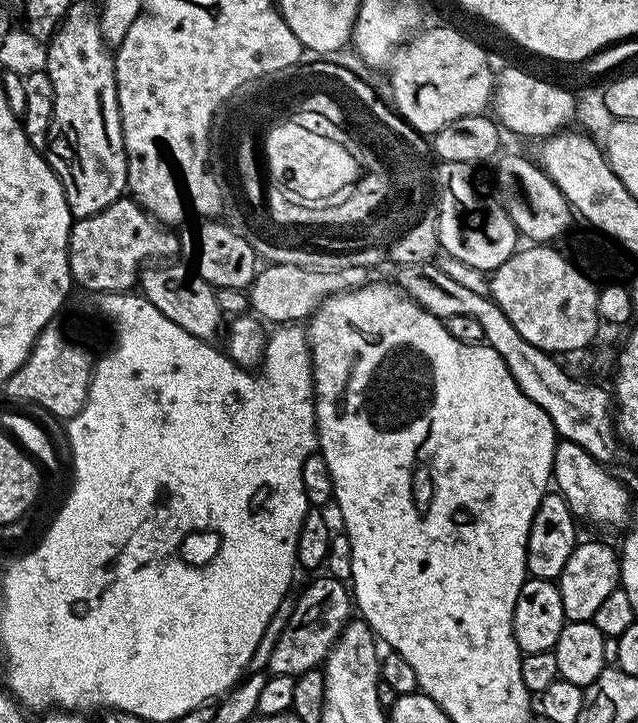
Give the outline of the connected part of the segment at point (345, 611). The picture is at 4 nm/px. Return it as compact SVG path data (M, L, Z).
M320 576L310 581L304 593L300 597L296 596L294 601L288 624L282 630L274 650L266 656L267 671L274 676L298 677L306 670L321 667L354 612L354 600L345 581L343 584L332 576Z

